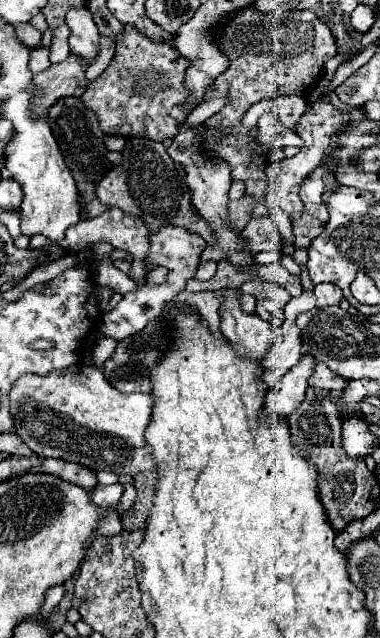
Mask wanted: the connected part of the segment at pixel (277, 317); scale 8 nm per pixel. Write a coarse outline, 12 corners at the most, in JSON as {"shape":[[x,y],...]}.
{"shape":[[253,277],[241,291],[259,299],[255,313],[273,329],[285,321],[285,287]]}

